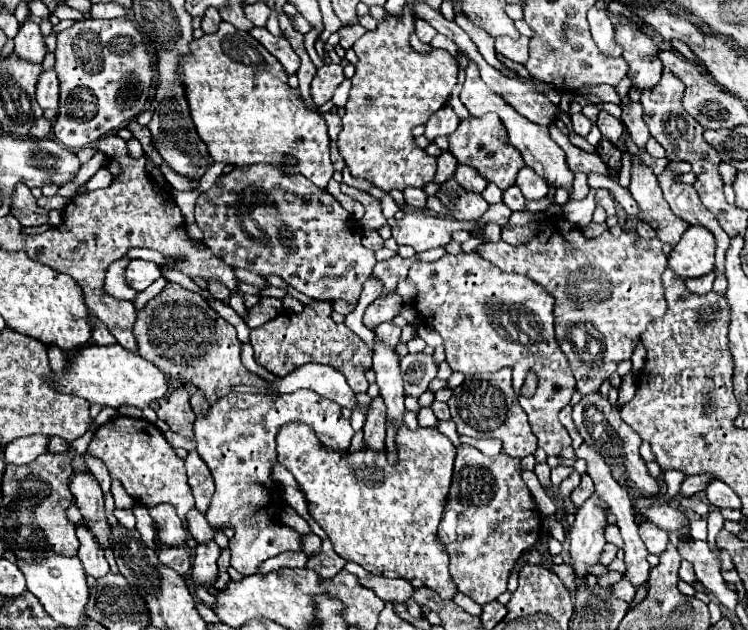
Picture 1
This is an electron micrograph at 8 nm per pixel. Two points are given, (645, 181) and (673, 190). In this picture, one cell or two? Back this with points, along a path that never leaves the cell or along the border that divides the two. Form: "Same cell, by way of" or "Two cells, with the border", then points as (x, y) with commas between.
Two cells, with the border (657, 177), (659, 187), (671, 211), (677, 217), (683, 219), (683, 221), (688, 222), (690, 226)

